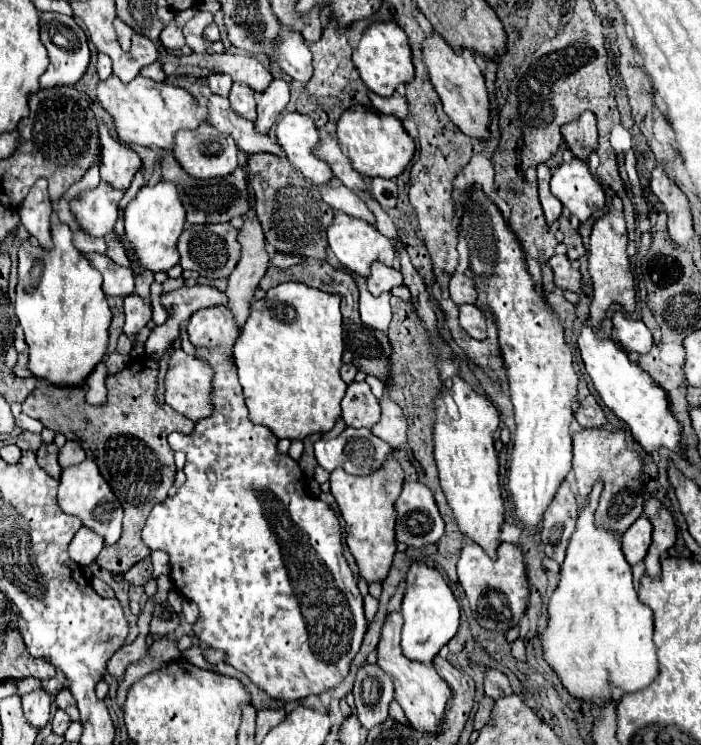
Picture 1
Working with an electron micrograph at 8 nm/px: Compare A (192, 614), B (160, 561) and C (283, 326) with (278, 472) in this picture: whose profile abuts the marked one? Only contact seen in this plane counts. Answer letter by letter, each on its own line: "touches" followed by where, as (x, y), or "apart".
A: touches (197, 607)
B: touches (168, 556)
C: touches (243, 394)

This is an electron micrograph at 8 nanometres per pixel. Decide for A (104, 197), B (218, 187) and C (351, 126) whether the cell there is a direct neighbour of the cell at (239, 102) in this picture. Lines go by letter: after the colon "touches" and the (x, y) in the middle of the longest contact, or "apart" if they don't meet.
A: apart
B: apart
C: apart

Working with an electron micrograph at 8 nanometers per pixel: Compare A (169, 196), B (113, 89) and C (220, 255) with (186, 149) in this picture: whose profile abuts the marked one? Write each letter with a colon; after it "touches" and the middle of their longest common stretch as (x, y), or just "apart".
A: apart
B: touches (185, 129)
C: apart

